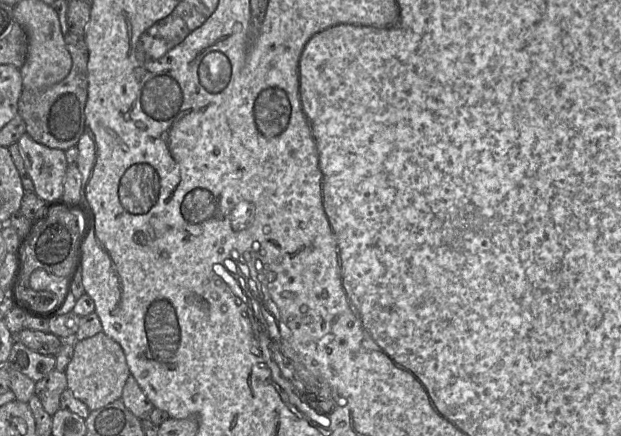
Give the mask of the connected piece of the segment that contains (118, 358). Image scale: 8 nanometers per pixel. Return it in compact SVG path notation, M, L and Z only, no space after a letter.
M104 332L74 341L74 353L65 369L67 389L82 401L90 411L95 411L121 399L130 370L122 347Z

